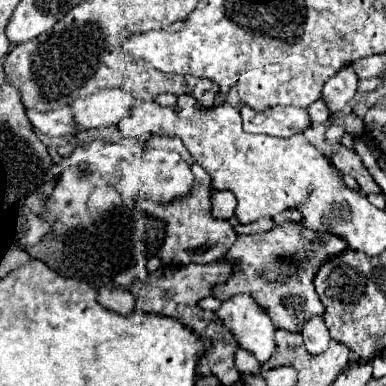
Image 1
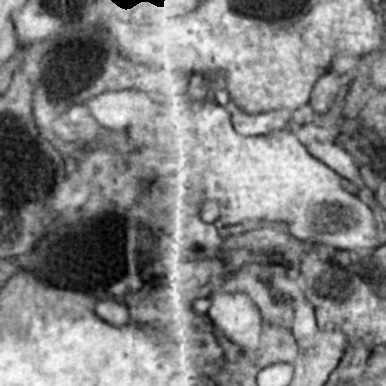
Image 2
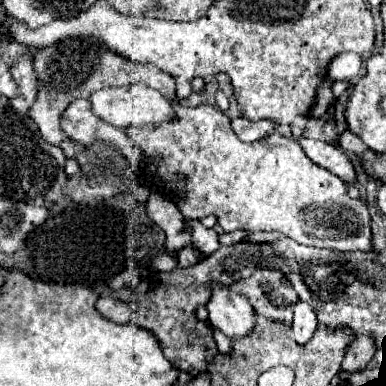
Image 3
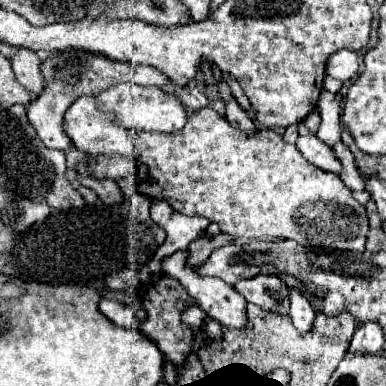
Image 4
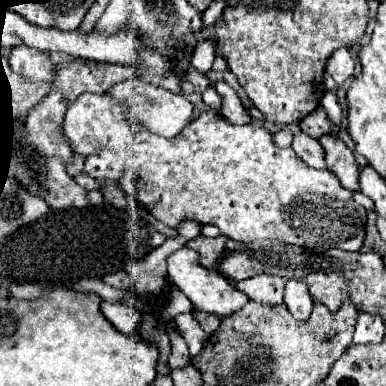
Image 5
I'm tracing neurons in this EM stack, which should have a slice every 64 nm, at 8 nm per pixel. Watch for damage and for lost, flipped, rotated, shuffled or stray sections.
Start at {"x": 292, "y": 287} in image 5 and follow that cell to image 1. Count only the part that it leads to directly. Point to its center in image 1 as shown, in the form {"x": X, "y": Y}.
{"x": 316, "y": 336}

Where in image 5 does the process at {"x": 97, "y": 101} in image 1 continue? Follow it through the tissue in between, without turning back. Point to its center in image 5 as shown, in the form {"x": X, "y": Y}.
{"x": 166, "y": 114}

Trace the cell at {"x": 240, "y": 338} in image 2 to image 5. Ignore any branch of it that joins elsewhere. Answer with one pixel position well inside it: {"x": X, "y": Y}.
{"x": 209, "y": 291}

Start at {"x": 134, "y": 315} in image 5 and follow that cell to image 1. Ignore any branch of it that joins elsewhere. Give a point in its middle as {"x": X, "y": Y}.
{"x": 124, "y": 302}

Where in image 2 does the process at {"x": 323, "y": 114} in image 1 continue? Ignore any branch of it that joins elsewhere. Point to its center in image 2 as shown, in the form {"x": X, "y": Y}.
{"x": 304, "y": 114}

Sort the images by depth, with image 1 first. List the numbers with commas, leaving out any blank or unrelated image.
1, 2, 3, 4, 5

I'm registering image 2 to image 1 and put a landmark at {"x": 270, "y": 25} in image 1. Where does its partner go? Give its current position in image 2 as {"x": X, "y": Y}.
{"x": 277, "y": 15}

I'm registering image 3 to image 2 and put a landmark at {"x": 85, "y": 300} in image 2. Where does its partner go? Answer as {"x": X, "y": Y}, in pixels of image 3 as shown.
{"x": 84, "y": 295}

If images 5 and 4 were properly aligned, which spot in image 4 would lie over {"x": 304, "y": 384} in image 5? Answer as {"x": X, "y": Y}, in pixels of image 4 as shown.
{"x": 304, "y": 384}

